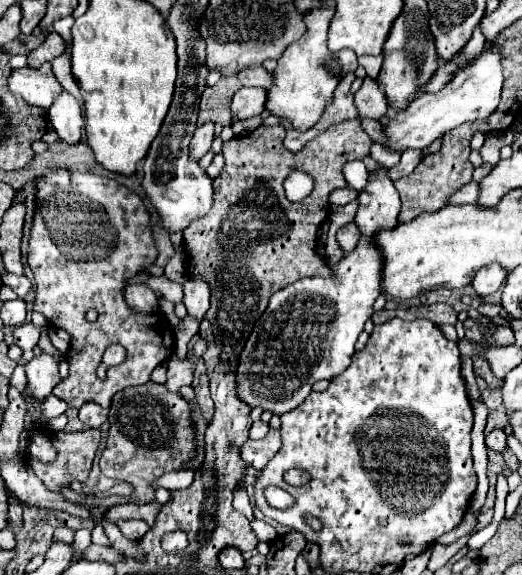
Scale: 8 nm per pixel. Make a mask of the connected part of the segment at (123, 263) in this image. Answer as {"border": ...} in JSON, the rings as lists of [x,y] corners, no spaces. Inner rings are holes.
{"border":[[[53,170],[35,180],[35,202],[37,210],[31,226],[31,240],[27,262],[35,276],[35,312],[41,312],[51,326],[65,328],[71,336],[71,348],[67,352],[69,378],[53,388],[53,394],[65,400],[69,406],[81,408],[85,402],[95,402],[109,408],[115,392],[127,386],[139,386],[149,382],[153,368],[165,362],[173,352],[173,330],[161,314],[139,314],[133,312],[125,298],[125,280],[141,272],[141,268],[151,266],[157,258],[157,250],[151,238],[149,214],[143,200],[129,188],[97,174],[81,174],[69,170]],[[95,308],[99,318],[95,322],[85,320],[85,312]],[[111,344],[121,344],[127,350],[127,358],[119,366],[107,370],[107,380],[99,380],[97,368],[101,364],[103,352]]]}

